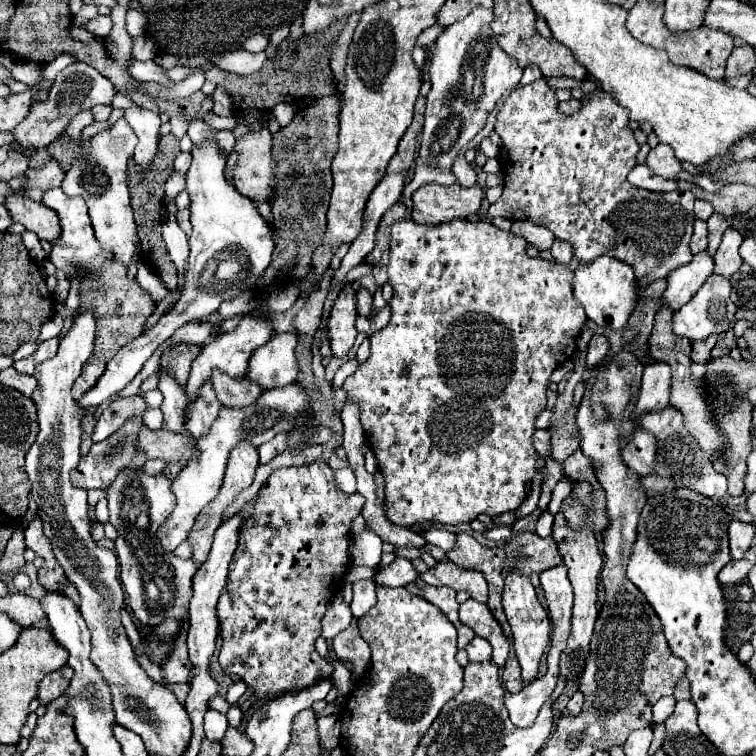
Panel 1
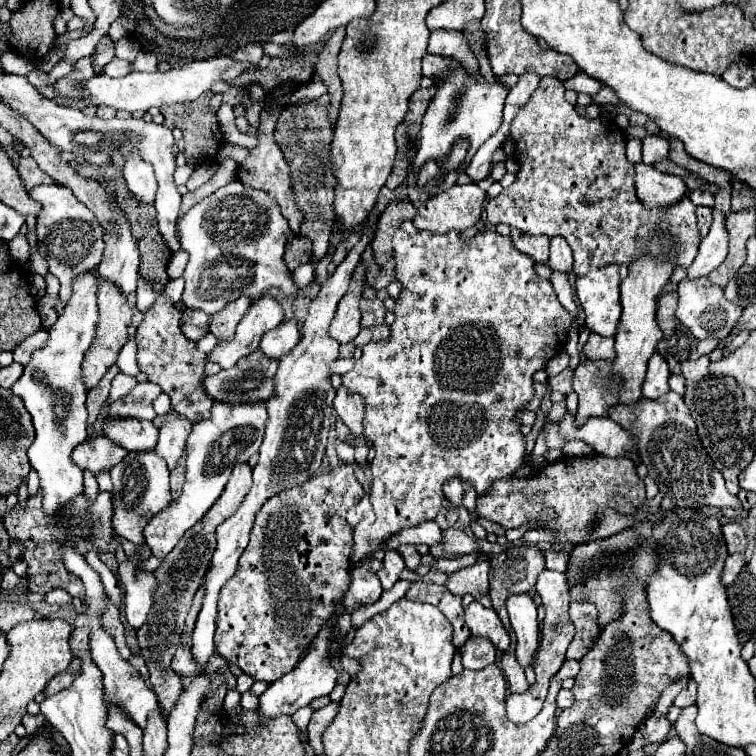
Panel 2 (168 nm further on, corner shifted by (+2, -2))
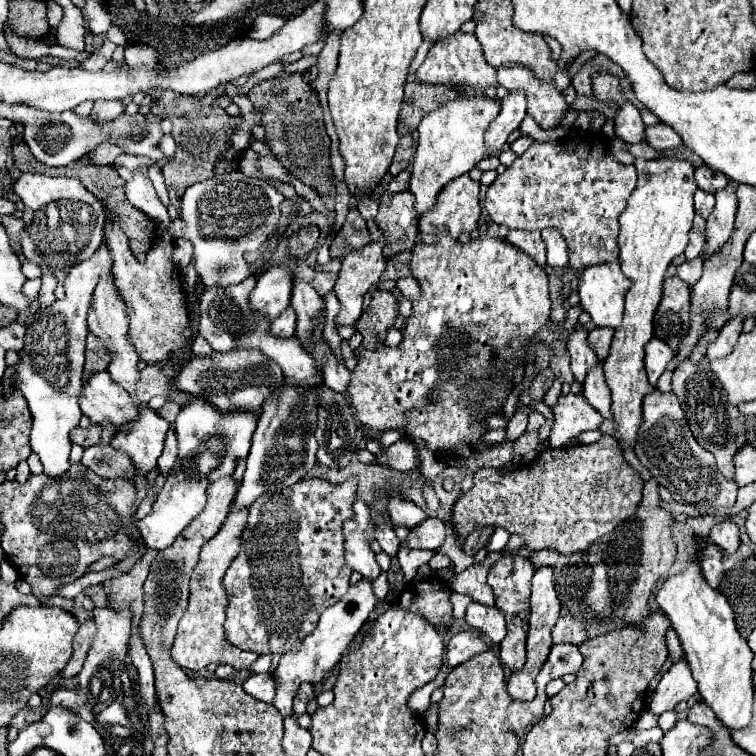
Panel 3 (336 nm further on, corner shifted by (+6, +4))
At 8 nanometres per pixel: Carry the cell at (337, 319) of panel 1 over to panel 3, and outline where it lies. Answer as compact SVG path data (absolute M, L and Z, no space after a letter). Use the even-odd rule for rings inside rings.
M384 240L372 242L358 252L350 252L350 256L342 260L342 268L334 286L334 294L340 302L340 312L334 318L338 326L352 326L360 318L362 296L386 268L382 246Z

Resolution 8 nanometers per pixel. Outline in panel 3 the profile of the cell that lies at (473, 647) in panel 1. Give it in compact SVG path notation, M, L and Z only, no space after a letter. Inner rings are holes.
M476 630L458 632L450 638L446 646L446 658L448 658L448 664L454 668L486 650L488 650L488 644L482 640L482 636Z

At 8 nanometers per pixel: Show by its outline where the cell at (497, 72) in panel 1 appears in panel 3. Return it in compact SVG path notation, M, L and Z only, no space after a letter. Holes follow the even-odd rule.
M458 94L452 102L440 104L436 110L424 116L418 126L418 148L412 160L412 178L410 178L410 192L416 196L416 210L418 214L426 212L434 206L438 192L450 180L470 172L484 154L482 134L490 126L490 122L498 116L500 102L492 98L476 98Z

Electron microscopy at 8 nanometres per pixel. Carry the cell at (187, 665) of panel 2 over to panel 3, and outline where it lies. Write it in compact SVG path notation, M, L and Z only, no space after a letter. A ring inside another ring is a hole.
M230 512L226 522L222 524L222 530L218 530L218 534L202 546L200 562L194 568L192 578L190 578L190 604L178 624L178 634L172 646L172 658L184 670L200 672L212 662L230 664L236 670L244 670L258 658L254 656L254 652L242 652L240 648L234 648L232 644L228 644L226 638L222 638L222 624L226 618L224 614L226 612L226 592L222 588L222 578L230 562L240 552L240 536L246 526L246 516L248 512Z

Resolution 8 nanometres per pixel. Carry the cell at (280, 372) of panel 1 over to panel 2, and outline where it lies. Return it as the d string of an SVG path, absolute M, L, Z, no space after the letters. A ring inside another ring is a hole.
M296 318L282 322L276 330L270 330L262 342L260 342L260 350L264 354L268 354L270 358L282 358L284 354L288 354L300 340L300 330L298 330L298 322Z

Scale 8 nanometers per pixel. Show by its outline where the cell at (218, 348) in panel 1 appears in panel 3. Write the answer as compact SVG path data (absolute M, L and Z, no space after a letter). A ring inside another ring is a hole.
M270 266L260 274L254 290L250 292L250 308L268 322L276 320L276 316L290 304L292 278L294 274L286 266Z

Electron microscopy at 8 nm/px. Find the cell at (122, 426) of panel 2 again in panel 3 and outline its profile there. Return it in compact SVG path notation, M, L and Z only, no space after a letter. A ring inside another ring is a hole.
M108 372L94 374L82 392L80 402L82 414L90 418L92 424L102 426L110 424L116 430L136 422L140 418L140 412L136 404L132 402L130 394L118 386Z

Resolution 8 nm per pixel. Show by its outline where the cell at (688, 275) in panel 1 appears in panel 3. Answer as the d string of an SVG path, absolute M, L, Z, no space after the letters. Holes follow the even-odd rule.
M730 182L722 192L714 194L716 206L706 220L706 248L698 256L702 260L708 260L730 238L730 232L734 228L734 216L736 216L736 194L734 194L736 186L738 184Z

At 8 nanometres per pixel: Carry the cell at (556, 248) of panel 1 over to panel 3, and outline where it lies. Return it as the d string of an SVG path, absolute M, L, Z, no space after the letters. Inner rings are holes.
M546 228L542 230L542 238L548 248L548 266L552 268L568 266L568 248L562 234L556 228Z

